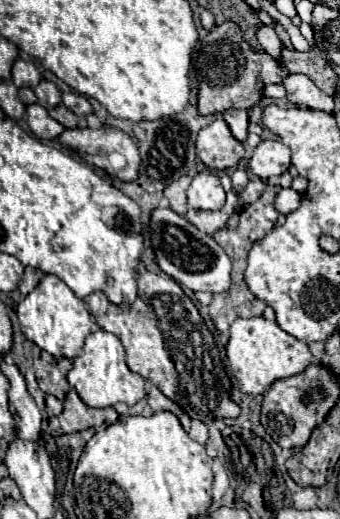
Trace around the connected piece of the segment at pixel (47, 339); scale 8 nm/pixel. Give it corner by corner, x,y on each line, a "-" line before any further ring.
47,274
33,292
27,294
17,306
17,316
23,334
35,342
41,350
53,354
55,358
75,358
83,352
85,336
91,332
91,314
87,304
75,296
75,292
57,276

